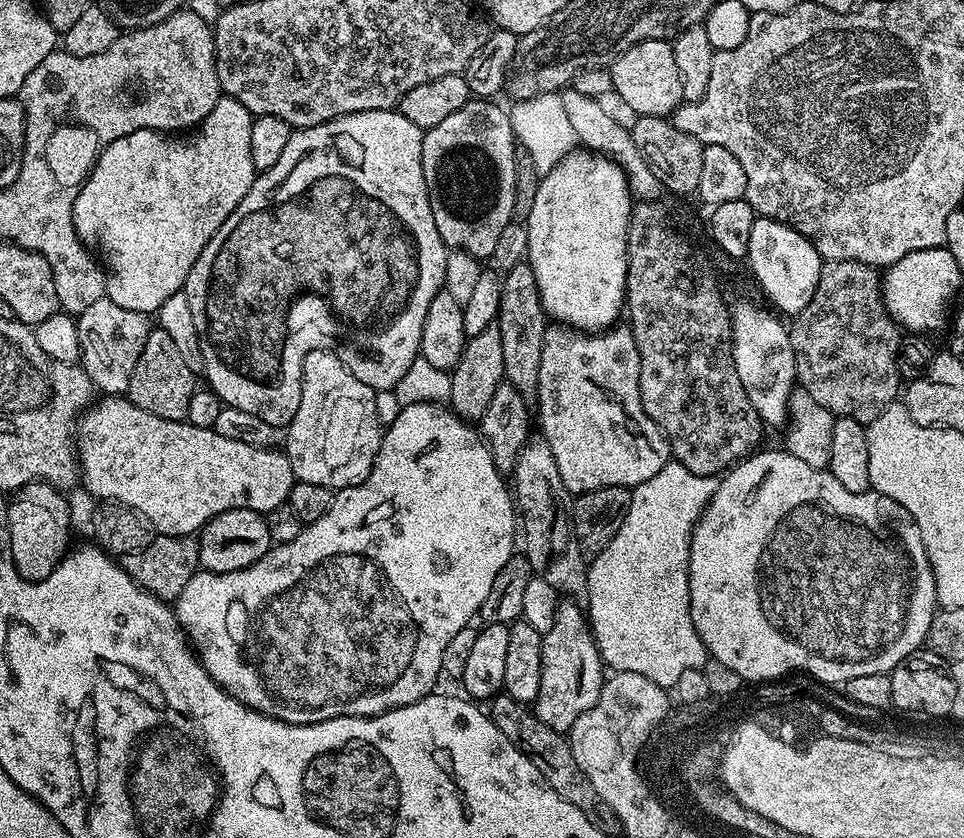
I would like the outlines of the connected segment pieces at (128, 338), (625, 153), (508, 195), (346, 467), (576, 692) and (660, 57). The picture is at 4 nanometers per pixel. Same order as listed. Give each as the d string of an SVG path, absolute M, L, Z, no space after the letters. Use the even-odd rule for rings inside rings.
M107 298L93 302L87 310L82 310L76 317L76 329L80 342L80 359L84 373L92 379L97 389L101 388L104 394L124 394L128 391L130 374L142 352L142 346L146 344L146 338L152 333L153 321L150 322L149 313L138 310L126 310L126 306L118 306L118 302Z
M570 86L565 87L559 93L562 98L562 106L566 110L566 118L570 118L570 126L574 126L574 134L577 141L585 149L603 153L603 155L613 159L620 165L620 169L628 178L628 187L632 189L633 197L648 198L655 192L661 191L658 178L646 166L642 154L638 154L638 146L634 146L632 133L627 127L624 128L607 112L601 101L594 98L586 98L586 94L578 94Z
M488 98L469 99L468 104L462 106L462 110L454 110L454 114L450 114L450 118L445 118L442 122L438 122L438 126L427 129L424 132L424 141L422 142L422 170L428 187L430 210L434 214L434 226L438 226L438 234L449 249L468 252L477 258L491 258L494 254L494 245L498 243L498 237L502 234L502 230L506 225L513 223L512 211L514 210L514 190L516 189L514 158L518 145L516 136L512 133L511 115L505 109L503 112L498 105L492 103L496 102Z
M325 348L311 349L302 357L300 378L298 410L292 413L292 420L286 429L286 455L293 477L299 482L314 482L314 486L326 486L333 490L360 484L374 466L382 439L382 425L376 409L376 392L362 380L354 378L348 365L343 364L335 352L328 352Z
M557 603L556 621L549 632L543 633L543 638L542 686L538 686L534 711L546 726L567 733L582 713L598 702L600 688L606 679L606 668L592 638L585 609L579 603Z
M643 40L627 48L617 60L610 65L612 74L612 92L620 95L620 100L636 116L662 116L671 117L672 113L680 107L684 100L682 82L678 79L677 67L671 43L668 40Z

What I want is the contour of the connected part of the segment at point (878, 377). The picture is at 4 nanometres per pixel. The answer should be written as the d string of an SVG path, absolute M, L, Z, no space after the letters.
M857 260L821 263L812 297L801 312L795 313L793 320L796 321L790 324L788 337L794 352L796 378L799 387L805 388L818 406L826 406L833 417L854 418L867 426L897 399L902 388L902 377L896 365L902 329L888 314L882 295L882 276L873 265Z

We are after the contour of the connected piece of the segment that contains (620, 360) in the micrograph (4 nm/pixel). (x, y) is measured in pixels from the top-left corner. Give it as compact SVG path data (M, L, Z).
M549 326L544 335L535 399L540 404L539 431L554 454L554 462L558 462L558 474L562 474L564 489L569 494L606 486L633 489L646 482L646 478L654 478L670 462L668 439L646 414L640 401L640 359L632 329L620 327L589 334L567 326Z

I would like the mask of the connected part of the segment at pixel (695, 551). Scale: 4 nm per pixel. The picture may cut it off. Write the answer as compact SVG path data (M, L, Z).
M787 450L779 451L757 451L739 461L723 477L725 480L721 479L717 483L712 501L705 506L704 513L692 531L688 559L688 593L694 630L698 630L702 642L707 646L709 657L722 662L722 666L730 666L730 670L734 670L734 674L738 674L744 682L776 682L796 673L807 674L813 680L824 684L826 682L842 686L850 678L858 678L862 674L891 673L892 669L898 666L898 662L905 660L927 641L932 617L938 611L934 574L920 531L912 521L911 514L898 502L875 490L846 490L846 486L841 486L838 478L834 478L831 472L806 466L806 462L794 458Z

